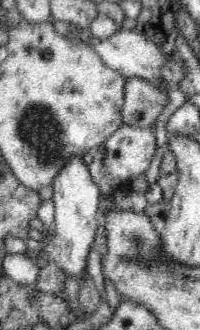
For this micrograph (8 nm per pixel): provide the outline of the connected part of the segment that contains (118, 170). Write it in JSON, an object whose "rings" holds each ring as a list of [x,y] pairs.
{"rings":[[[124,124],[111,134],[111,137],[103,145],[105,149],[103,165],[105,165],[105,169],[109,171],[111,177],[115,177],[115,179],[121,177],[121,181],[125,181],[125,185],[127,181],[131,182],[133,179],[137,179],[139,175],[143,175],[149,169],[157,148],[155,134],[151,132],[150,127],[131,127]]]}

